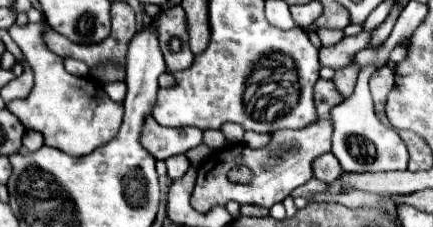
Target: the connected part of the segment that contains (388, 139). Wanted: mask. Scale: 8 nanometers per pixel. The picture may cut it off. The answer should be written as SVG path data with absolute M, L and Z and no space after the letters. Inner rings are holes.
M373 67L363 69L361 77L357 79L353 95L343 99L339 105L335 105L329 111L329 117L331 117L331 123L333 123L331 153L337 157L343 171L347 171L347 173L405 171L407 169L409 154L406 146L403 145L397 131L385 127L373 111L373 99L371 99L369 85L367 85L373 71L375 71Z

